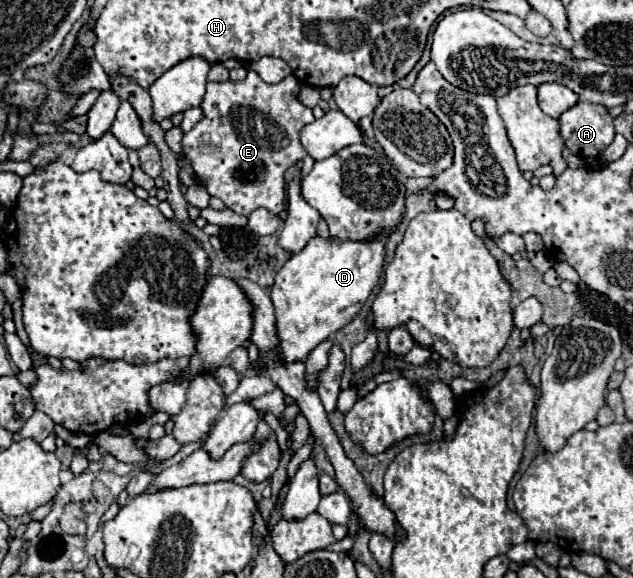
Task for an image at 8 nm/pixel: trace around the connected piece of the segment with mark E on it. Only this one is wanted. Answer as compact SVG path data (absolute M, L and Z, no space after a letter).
M249 70L243 82L209 82L201 102L203 118L183 134L183 154L191 160L199 182L211 196L223 200L227 208L237 214L249 216L255 208L267 208L273 214L281 214L285 208L285 180L283 174L289 166L307 156L299 142L299 132L305 124L313 122L313 112L299 102L301 82L289 74L279 84L263 82L257 72Z

